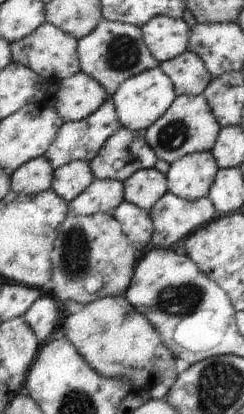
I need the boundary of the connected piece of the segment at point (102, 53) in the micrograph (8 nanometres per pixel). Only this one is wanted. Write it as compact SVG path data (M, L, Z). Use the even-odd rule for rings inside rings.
M101 20L101 23L85 38L81 38L77 44L80 71L95 78L107 92L109 99L117 92L129 78L141 72L159 68L161 63L153 58L149 48L143 42L143 32L141 28L127 23Z

